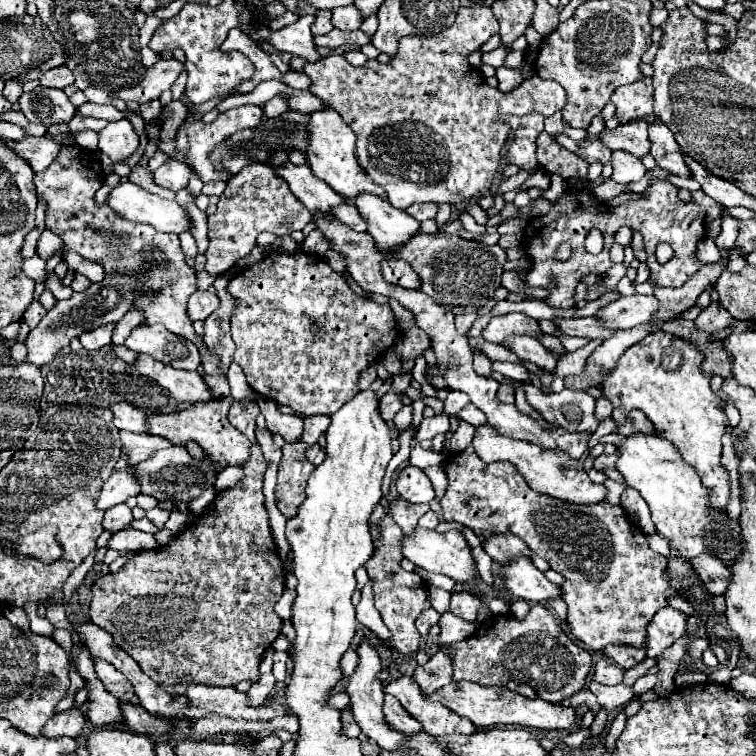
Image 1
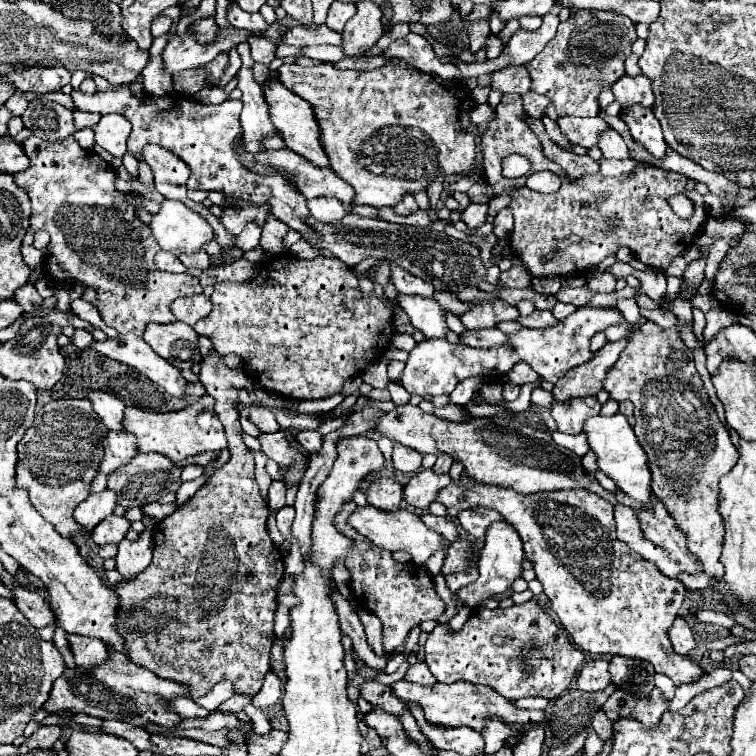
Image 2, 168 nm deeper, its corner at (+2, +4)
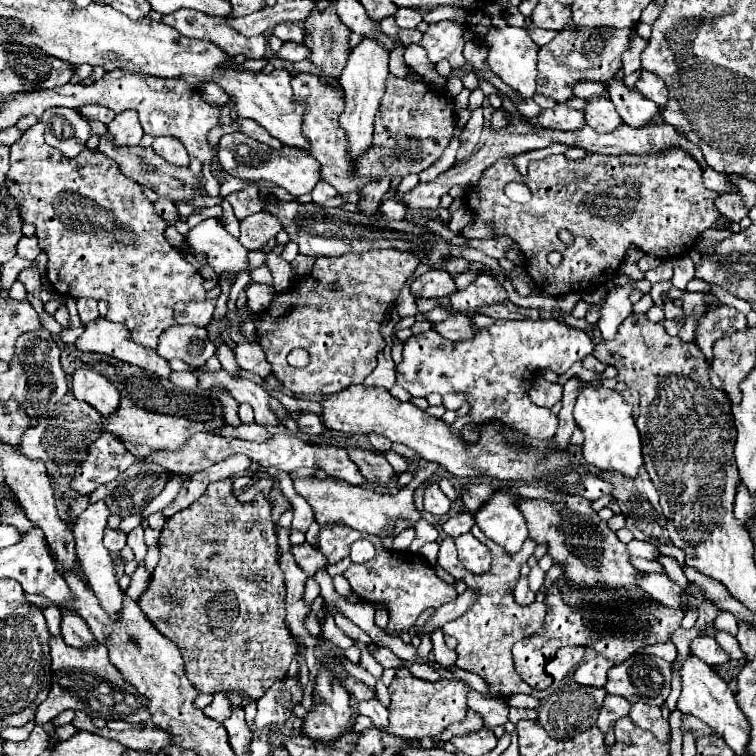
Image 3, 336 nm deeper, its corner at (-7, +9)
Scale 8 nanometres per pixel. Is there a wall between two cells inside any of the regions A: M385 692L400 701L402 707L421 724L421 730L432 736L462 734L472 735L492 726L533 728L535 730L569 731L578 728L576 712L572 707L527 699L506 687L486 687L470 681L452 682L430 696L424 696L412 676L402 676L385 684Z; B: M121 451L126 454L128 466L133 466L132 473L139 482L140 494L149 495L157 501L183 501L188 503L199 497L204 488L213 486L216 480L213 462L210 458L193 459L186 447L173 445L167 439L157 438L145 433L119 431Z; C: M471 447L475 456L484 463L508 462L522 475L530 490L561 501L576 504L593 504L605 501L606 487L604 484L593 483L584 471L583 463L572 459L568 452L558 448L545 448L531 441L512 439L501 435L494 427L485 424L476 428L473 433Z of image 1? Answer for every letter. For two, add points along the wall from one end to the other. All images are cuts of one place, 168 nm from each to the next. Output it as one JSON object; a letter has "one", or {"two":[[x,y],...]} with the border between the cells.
{"A":{"two":[[426,698],[439,701],[455,714],[468,718],[479,729]]},"B":{"two":[[173,446],[161,448],[133,466]]},"C":"one"}

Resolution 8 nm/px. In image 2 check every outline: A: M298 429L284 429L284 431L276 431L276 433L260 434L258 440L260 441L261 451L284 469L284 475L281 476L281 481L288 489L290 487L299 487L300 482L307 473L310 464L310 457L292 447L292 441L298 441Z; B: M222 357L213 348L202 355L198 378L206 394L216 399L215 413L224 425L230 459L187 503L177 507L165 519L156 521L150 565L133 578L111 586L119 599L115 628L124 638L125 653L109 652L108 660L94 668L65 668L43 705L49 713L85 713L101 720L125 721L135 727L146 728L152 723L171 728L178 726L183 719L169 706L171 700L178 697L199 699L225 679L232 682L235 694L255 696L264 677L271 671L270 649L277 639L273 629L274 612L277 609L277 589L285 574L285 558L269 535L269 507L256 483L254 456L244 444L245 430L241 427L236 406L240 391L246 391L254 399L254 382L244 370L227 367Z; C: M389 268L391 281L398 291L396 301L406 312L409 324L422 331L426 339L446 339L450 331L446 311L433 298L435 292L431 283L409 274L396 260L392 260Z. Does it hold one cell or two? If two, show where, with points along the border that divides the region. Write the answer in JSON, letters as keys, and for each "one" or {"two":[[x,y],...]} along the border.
{"A":"one","B":{"two":[[124,654],[136,664],[148,668],[157,676],[183,682],[188,687],[191,697]]},"C":{"two":[[398,293],[419,294],[432,298]]}}

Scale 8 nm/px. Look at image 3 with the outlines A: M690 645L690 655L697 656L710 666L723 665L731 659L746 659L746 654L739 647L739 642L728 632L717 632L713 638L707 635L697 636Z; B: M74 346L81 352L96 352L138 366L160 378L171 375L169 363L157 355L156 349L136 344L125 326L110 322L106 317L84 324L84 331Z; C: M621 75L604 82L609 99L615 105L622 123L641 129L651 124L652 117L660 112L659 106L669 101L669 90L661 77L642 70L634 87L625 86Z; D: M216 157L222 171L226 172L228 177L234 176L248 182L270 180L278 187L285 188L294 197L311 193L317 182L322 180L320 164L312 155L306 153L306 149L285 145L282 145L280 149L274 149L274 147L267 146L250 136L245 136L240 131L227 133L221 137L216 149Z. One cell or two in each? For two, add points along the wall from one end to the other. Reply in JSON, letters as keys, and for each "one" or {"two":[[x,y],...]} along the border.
{"A":{"two":[[714,637],[716,643],[732,658]]},"B":"one","C":{"two":[[633,87],[646,97],[658,106]]},"D":"one"}

